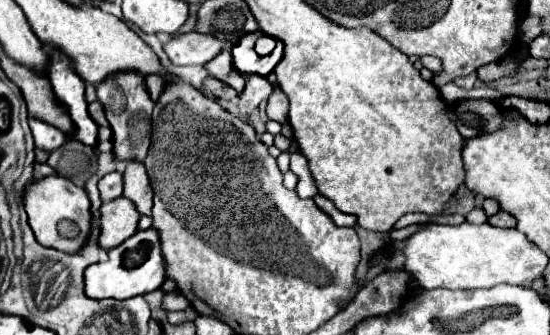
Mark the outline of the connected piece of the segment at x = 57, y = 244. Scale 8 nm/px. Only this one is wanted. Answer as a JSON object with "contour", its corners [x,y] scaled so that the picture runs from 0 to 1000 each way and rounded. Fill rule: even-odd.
{"contour":[[[89,525],[78,537],[64,537],[45,573],[45,633],[53,645],[53,675],[60,681],[64,710],[75,734],[100,740],[100,746],[122,752],[122,758],[136,758],[155,734],[155,716],[165,693],[165,603],[162,603],[158,573],[151,561],[136,555],[129,537],[122,537],[115,525]],[[111,657],[133,657],[147,681],[147,699],[133,716],[111,710],[104,693],[104,669]]]}

